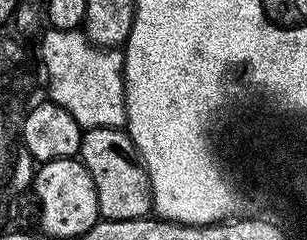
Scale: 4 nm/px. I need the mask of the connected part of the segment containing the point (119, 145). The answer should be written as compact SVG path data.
M107 126L86 129L81 136L79 159L95 184L98 212L104 221L135 220L150 213L149 177L145 175L137 149L133 147L133 142L124 129Z

